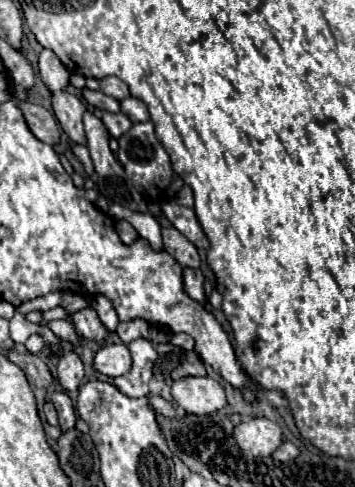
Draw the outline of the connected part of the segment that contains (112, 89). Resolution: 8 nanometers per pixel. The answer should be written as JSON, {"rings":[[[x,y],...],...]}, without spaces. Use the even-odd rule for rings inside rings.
{"rings":[[[105,76],[99,80],[99,86],[101,90],[107,94],[107,96],[113,96],[115,100],[123,100],[129,96],[129,88],[123,80],[119,80],[117,76]]]}

